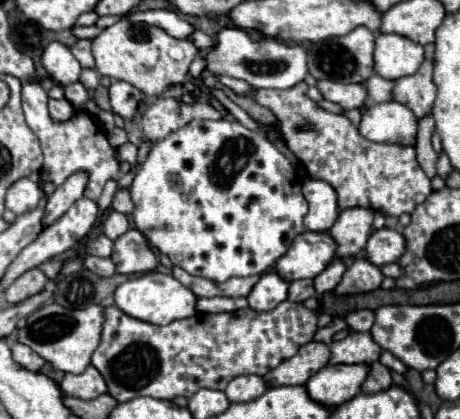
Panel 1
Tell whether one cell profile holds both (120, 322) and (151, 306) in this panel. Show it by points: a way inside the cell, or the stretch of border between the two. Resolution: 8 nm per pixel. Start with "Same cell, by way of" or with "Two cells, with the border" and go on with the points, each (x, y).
Two cells, with the border (113, 304), (125, 312), (127, 316), (142, 320), (143, 322), (149, 322), (149, 324), (166, 326), (174, 322)

